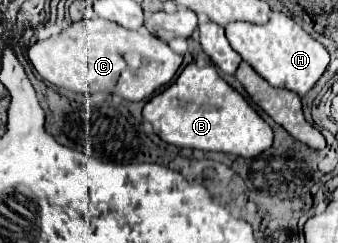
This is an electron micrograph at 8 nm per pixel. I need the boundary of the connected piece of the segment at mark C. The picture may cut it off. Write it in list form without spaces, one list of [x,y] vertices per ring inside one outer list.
[[[93,17],[69,25],[59,35],[33,43],[29,47],[29,61],[35,71],[55,87],[87,95],[115,93],[127,101],[141,101],[171,83],[183,57],[173,53],[165,41],[155,39],[145,28],[144,21],[139,29],[125,29],[117,23]]]

